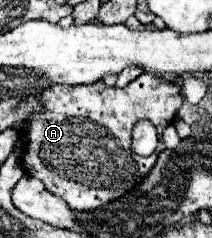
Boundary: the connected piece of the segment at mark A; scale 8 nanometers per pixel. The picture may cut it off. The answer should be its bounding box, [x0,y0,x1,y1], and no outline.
[21,73,183,211]

